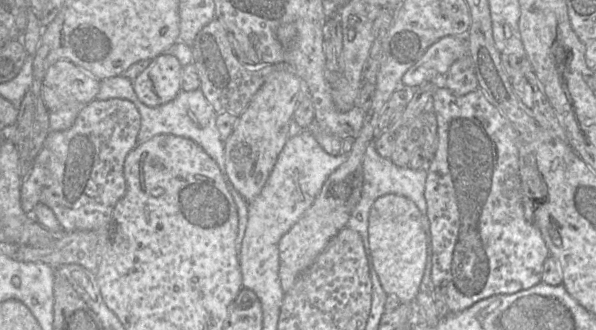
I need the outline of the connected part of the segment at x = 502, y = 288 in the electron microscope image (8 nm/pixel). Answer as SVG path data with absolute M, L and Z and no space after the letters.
M445 87L436 88L431 97L431 108L436 115L438 132L438 146L427 169L424 190L432 242L431 280L434 287L443 295L449 311L457 313L490 296L514 294L540 283L543 264L549 257L549 250L540 230L524 217L523 191L519 175L519 149L522 141L510 121L487 100L480 88L463 96L456 96Z

